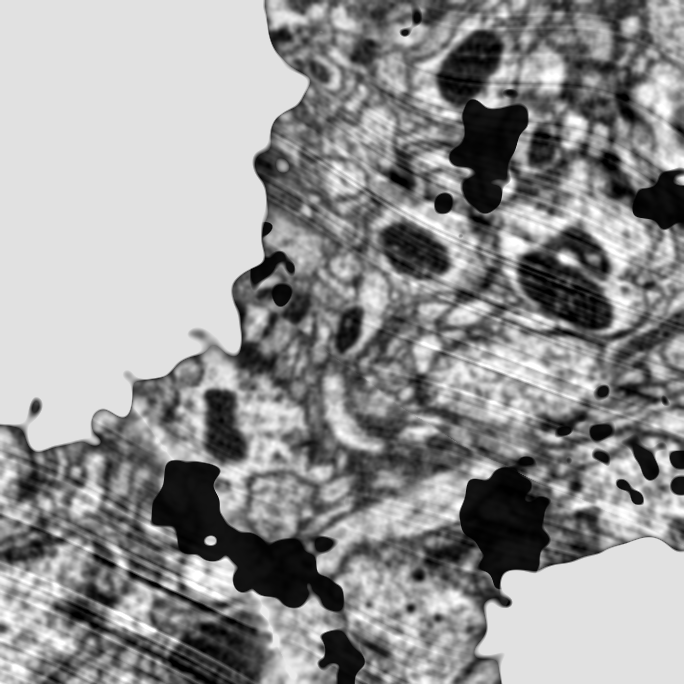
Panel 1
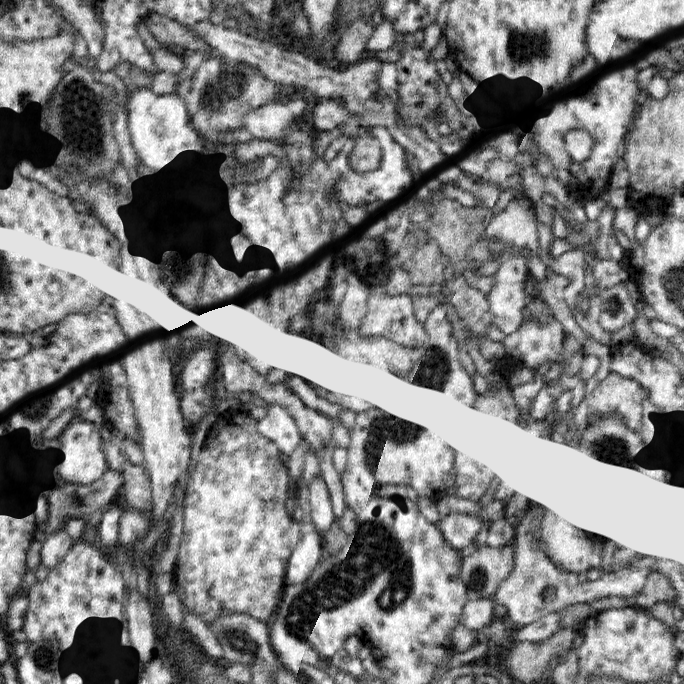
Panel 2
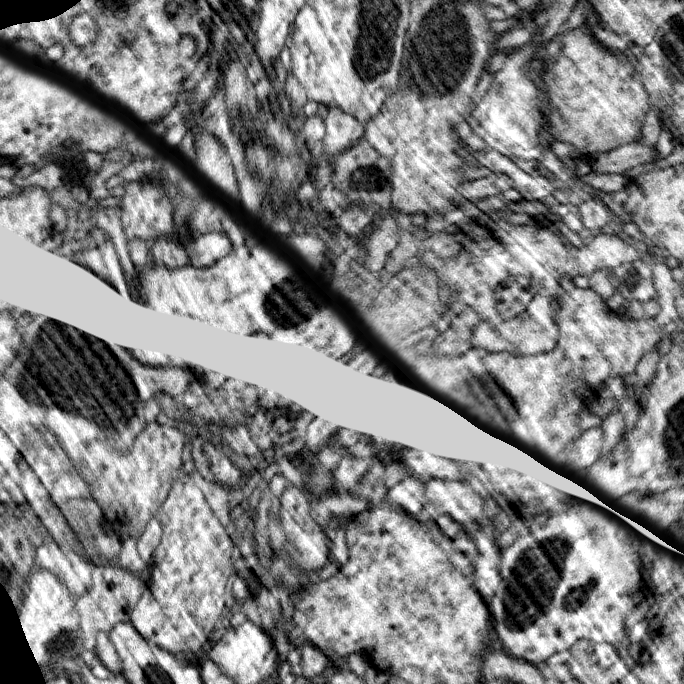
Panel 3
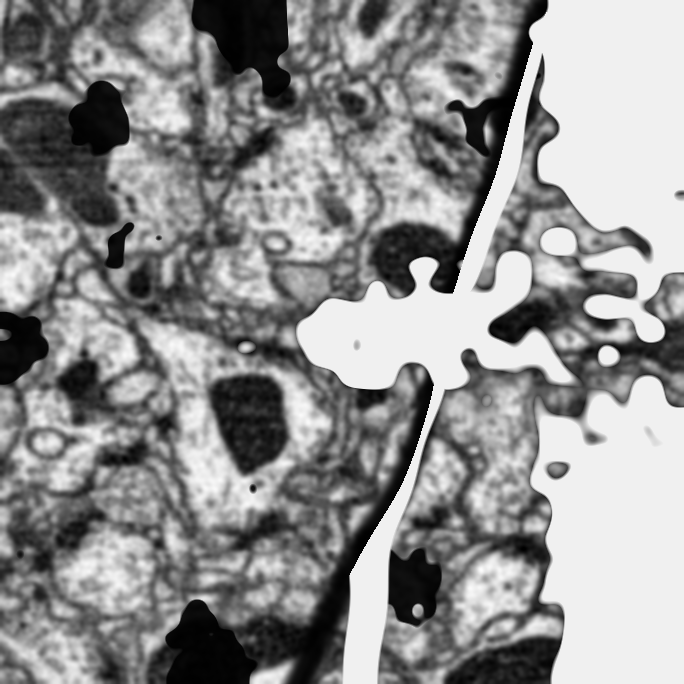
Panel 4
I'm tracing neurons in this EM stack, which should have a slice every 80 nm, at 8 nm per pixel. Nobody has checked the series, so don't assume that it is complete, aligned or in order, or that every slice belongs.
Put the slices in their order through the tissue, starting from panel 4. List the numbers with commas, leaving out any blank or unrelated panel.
4, 3, 1, 2

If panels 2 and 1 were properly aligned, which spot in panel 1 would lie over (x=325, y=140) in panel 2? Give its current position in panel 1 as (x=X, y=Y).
(x=165, y=404)

